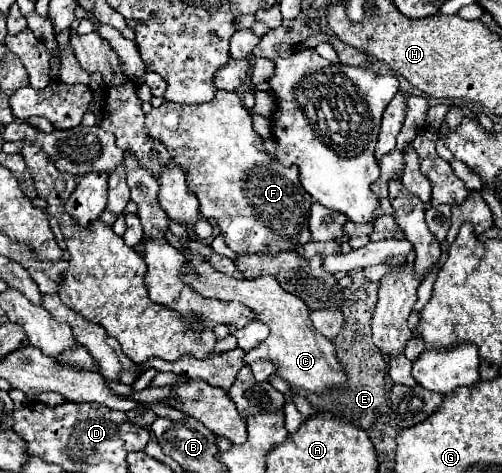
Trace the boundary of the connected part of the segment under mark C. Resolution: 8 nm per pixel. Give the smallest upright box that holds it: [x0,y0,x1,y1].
[184,254,348,394]

